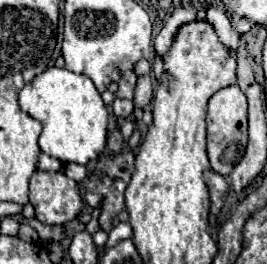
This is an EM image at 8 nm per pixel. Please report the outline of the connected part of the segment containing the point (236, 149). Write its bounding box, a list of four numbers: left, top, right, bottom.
[208,86,248,176]

